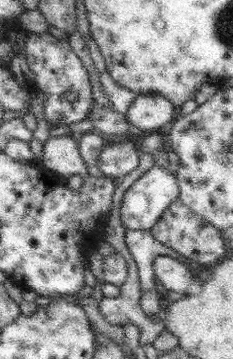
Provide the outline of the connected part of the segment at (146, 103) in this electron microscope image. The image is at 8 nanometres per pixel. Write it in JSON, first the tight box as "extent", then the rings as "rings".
{"extent":[123,94,178,132],"rings":[[[141,94],[131,102],[123,118],[126,123],[129,122],[142,132],[160,131],[165,130],[177,114],[178,109],[165,97],[157,94]]]}

